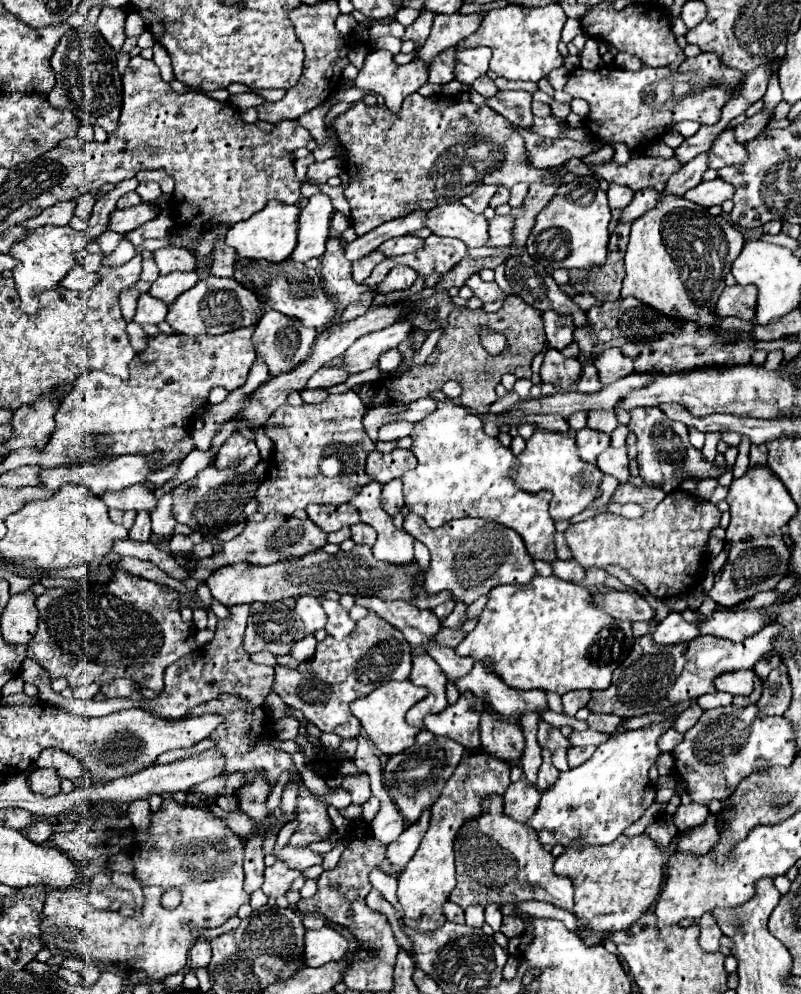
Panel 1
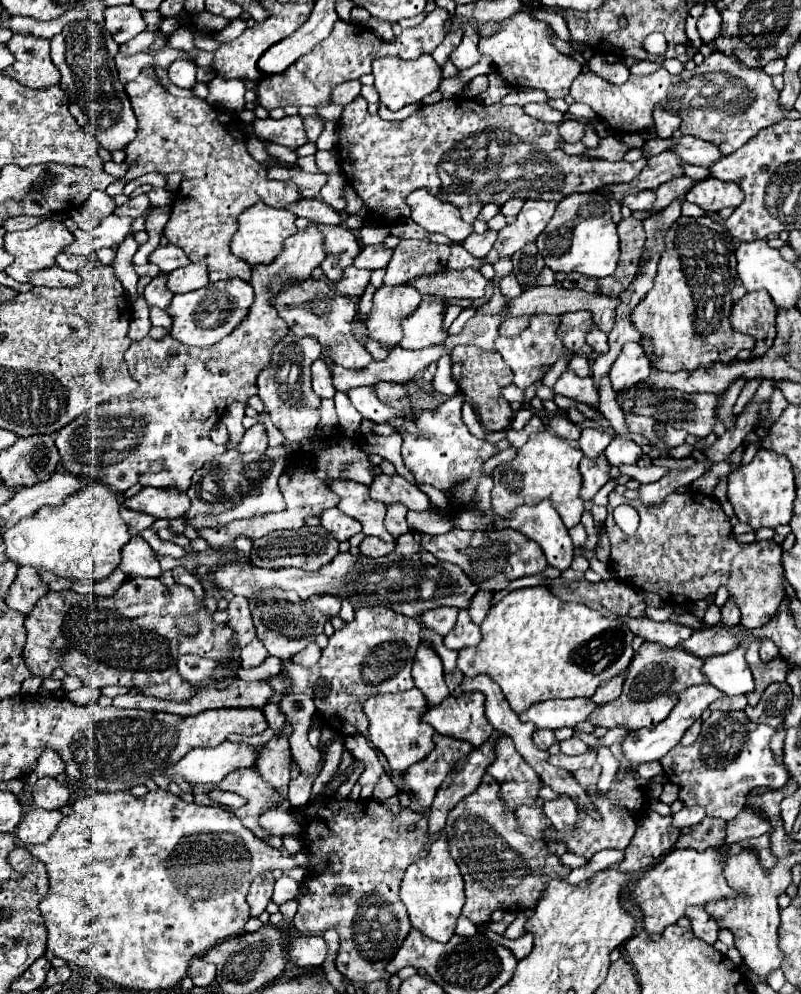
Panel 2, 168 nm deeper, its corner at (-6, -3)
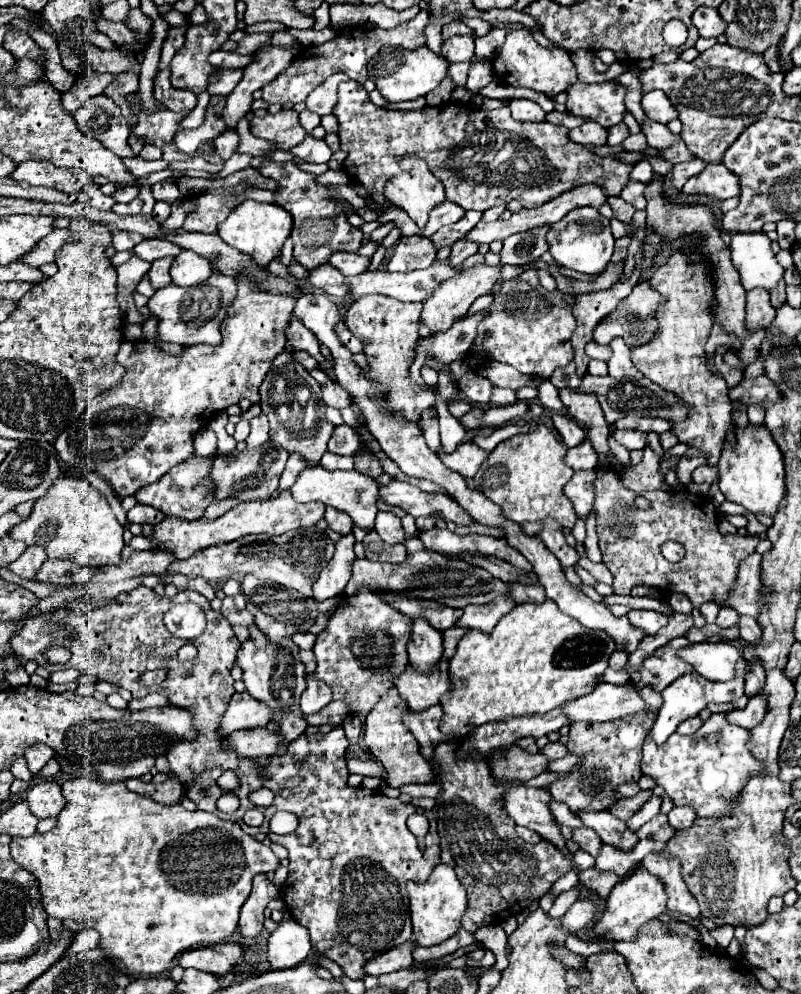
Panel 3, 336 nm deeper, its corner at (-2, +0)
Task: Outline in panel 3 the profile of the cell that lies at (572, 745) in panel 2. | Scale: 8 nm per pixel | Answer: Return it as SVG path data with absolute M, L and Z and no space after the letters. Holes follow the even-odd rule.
M548 742L542 750L540 750L540 754L544 754L548 760L558 760L558 758L564 758L566 756L566 746L564 744L558 744L558 742Z

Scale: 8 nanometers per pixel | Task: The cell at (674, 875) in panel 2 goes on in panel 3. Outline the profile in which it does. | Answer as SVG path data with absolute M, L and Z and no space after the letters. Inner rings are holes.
M642 868L634 874L630 874L626 878L626 882L620 882L612 888L610 898L606 902L606 910L604 910L602 918L594 922L592 930L594 930L596 938L604 938L604 940L614 940L614 942L636 940L638 928L642 924L646 924L646 920L652 920L652 918L658 918L660 914L664 914L664 910L666 910L664 884Z

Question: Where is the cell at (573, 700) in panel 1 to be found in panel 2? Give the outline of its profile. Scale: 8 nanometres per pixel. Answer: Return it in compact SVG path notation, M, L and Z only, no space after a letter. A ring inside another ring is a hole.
M622 671L622 675L616 675L608 683L602 683L602 687L598 687L598 691L590 699L594 699L594 703L602 703L602 705L614 701L620 695L620 691L622 691L624 675L626 675L626 671Z

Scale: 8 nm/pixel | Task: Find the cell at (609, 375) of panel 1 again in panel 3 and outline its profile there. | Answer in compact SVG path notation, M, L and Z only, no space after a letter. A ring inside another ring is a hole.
M612 340L612 358L608 360L608 374L614 378L638 378L642 372L630 360L630 348L624 340Z

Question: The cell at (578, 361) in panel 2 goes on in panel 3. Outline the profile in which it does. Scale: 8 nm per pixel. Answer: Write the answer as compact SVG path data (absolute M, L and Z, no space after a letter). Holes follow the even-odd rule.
M570 362L566 368L558 368L558 370L554 370L554 374L550 376L550 382L552 382L558 390L562 390L562 388L570 388L570 390L574 390L574 388L578 388L578 384L580 384L580 376L576 374L574 364Z

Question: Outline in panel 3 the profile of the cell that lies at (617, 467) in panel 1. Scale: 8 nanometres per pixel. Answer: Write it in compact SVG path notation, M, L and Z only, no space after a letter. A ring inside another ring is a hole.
M616 430L614 438L626 446L628 450L636 450L636 448L644 448L646 446L646 434L638 432L638 430Z

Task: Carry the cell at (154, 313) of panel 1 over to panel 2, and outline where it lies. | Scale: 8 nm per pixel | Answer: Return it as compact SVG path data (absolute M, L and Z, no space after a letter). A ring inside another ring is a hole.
M160 273L158 277L154 277L154 279L152 279L152 283L150 283L150 285L146 285L146 289L144 289L144 299L146 299L148 307L166 309L166 307L170 305L172 295L170 295L170 291L166 291L164 283L166 283L166 275L162 275L162 273Z

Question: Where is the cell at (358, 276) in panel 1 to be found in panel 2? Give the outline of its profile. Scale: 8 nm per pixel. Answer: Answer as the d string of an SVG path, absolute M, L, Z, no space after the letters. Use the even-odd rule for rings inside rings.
M348 267L346 275L342 279L342 283L334 283L334 287L338 289L340 295L348 295L348 297L356 297L362 295L366 285L370 283L370 269L358 269L358 267Z

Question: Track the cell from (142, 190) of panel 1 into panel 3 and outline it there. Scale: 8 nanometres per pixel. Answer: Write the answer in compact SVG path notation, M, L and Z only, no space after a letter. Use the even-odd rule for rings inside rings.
M164 180L164 182L154 184L152 194L154 194L154 200L166 200L166 202L174 202L180 198L180 190L178 190L176 182L172 182L172 180Z

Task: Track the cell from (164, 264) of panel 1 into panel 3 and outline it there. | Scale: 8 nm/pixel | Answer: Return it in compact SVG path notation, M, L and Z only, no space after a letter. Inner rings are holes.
M142 240L134 246L134 254L146 262L154 262L164 256L178 256L182 250L168 240Z

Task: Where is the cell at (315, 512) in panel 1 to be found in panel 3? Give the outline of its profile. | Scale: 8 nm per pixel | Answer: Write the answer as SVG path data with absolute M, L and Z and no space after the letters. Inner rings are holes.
M326 508L326 522L328 522L328 526L334 530L334 532L338 532L338 534L342 534L342 536L346 536L350 530L352 530L352 526L354 526L354 522L350 520L350 516L346 516L346 512L340 512L340 510L336 510L336 508Z

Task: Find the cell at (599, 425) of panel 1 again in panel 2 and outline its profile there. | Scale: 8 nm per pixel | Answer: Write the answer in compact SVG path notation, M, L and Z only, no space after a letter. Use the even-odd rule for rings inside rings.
M586 427L586 429L582 429L578 447L582 449L582 453L586 457L596 457L596 455L600 455L608 447L610 441L612 441L612 435L604 433L604 431L598 431L598 429Z

